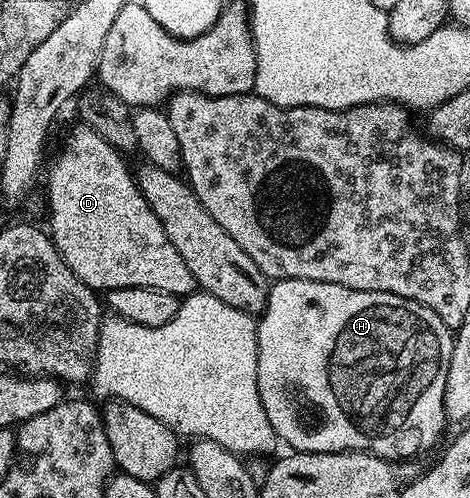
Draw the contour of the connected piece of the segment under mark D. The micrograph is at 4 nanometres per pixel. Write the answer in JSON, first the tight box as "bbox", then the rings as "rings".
{"bbox":[48,124,197,296],"rings":[[[83,124],[68,134],[64,147],[56,154],[52,167],[48,170],[48,224],[53,244],[71,272],[97,292],[107,292],[114,288],[158,288],[187,296],[197,289],[186,260],[178,256],[178,248],[170,244],[170,236],[162,232],[158,216],[146,204],[133,171],[123,162],[121,151],[114,149],[97,132]]]}

